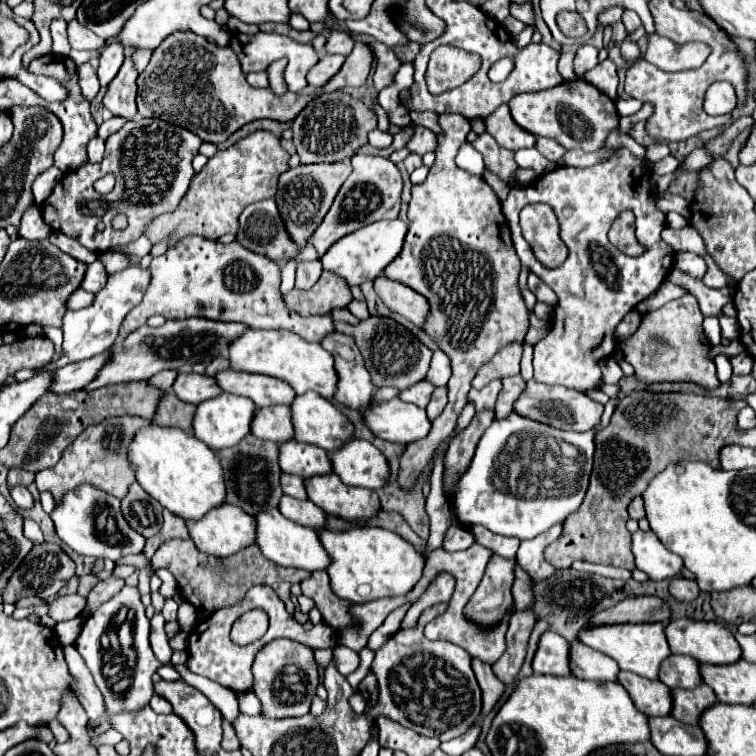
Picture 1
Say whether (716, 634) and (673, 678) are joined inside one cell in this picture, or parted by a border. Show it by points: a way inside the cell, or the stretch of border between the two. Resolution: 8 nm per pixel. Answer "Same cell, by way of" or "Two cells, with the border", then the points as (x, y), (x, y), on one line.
Two cells, with the border (672, 654), (691, 656), (691, 658), (695, 658), (695, 660), (698, 660), (700, 662), (700, 665), (702, 665)

